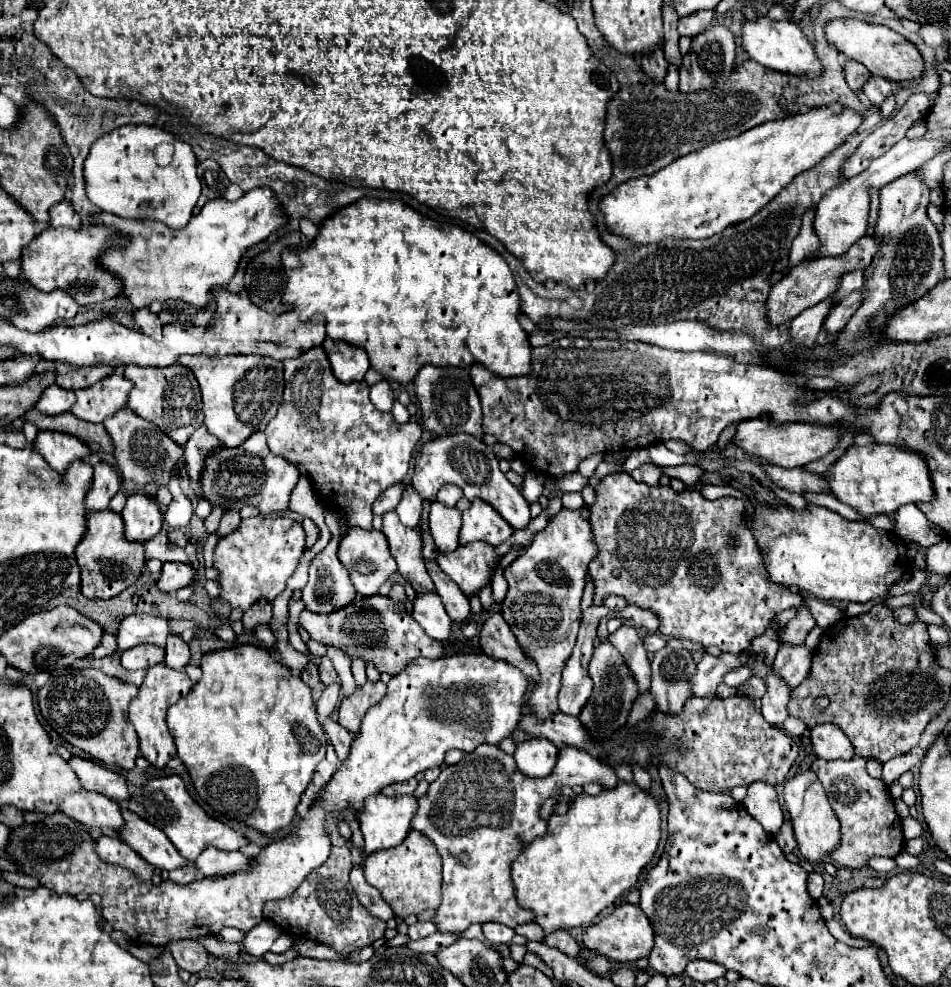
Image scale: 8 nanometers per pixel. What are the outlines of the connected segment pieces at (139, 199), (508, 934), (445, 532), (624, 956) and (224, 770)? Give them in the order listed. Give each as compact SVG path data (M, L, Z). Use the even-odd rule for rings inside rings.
M120 126L108 136L102 136L92 144L88 160L84 160L84 178L86 178L86 196L102 212L116 214L120 218L152 218L164 222L168 228L184 228L188 224L192 210L200 198L200 180L196 176L196 156L188 142L176 140L170 132L164 132L156 126Z
M486 922L482 926L482 932L484 932L486 940L490 940L494 944L510 944L514 934L516 934L510 926L504 926L504 924L498 924L498 922Z
M432 502L430 532L438 550L452 552L458 548L460 524L462 524L462 512L458 508L448 508L440 502Z
M624 902L624 904L616 906L612 914L604 916L600 922L590 924L582 934L582 942L592 954L606 956L614 962L636 962L638 958L650 956L650 952L654 948L654 930L652 930L646 914L640 910L640 906Z
M248 644L210 652L210 654L206 654L202 658L200 668L202 668L202 678L198 680L198 684L192 688L192 692L184 700L178 700L176 704L172 704L168 708L168 716L166 716L170 734L172 734L172 738L176 742L176 748L178 748L178 758L188 768L188 774L192 778L192 784L194 784L198 796L210 808L216 808L218 812L222 812L224 820L234 822L234 824L244 824L244 826L254 828L254 830L258 830L262 834L274 834L274 832L286 828L292 822L292 818L296 816L296 806L300 804L300 796L308 788L316 764L320 760L324 760L324 754L326 754L326 736L324 736L324 730L320 728L318 718L316 718L316 706L312 702L312 690L302 682L302 678L298 674L294 674L290 668L282 666L280 662L276 662L266 648L248 646Z

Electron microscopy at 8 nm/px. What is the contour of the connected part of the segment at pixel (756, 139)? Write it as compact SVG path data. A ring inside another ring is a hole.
M840 104L812 108L808 112L794 114L784 120L766 122L736 138L728 138L718 144L710 144L698 152L690 152L652 176L640 176L620 184L610 194L600 198L598 208L604 216L608 232L624 236L636 246L660 244L666 238L710 238L732 224L752 218L774 196L778 196L780 190L786 188L786 184L790 184L794 176L816 166L828 152L838 148L858 126L860 116Z

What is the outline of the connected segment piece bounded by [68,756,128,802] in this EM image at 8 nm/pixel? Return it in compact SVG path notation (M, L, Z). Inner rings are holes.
M72 756L68 760L68 764L76 772L76 776L80 778L80 782L86 790L94 790L94 792L104 794L118 802L128 800L128 790L126 790L128 784L122 774L108 770L108 768L100 766L98 762L78 758L78 756Z

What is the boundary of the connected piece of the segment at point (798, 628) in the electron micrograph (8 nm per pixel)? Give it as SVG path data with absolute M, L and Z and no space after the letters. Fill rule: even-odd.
M802 602L798 606L798 612L796 616L788 622L784 634L780 636L780 642L786 642L786 644L804 644L804 638L806 634L816 626L806 602Z

